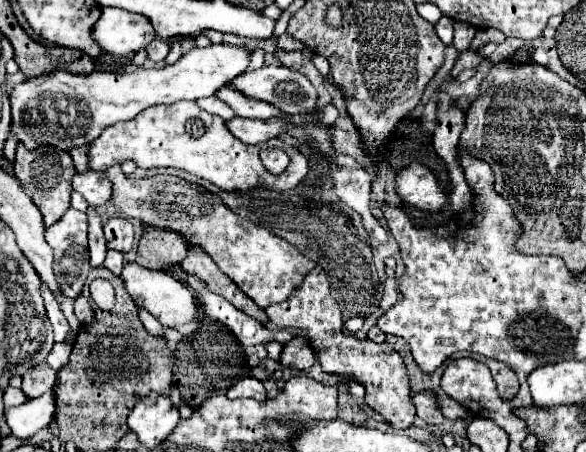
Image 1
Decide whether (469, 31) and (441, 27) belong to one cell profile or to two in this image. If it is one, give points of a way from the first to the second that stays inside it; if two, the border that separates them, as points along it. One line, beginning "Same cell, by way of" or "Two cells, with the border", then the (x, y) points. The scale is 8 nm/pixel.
Two cells, with the border (453, 44), (455, 21)

